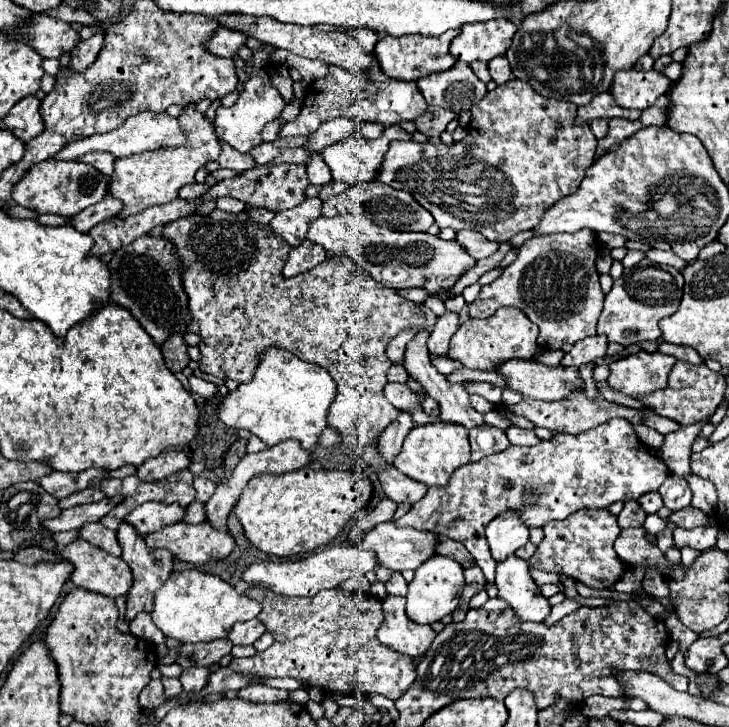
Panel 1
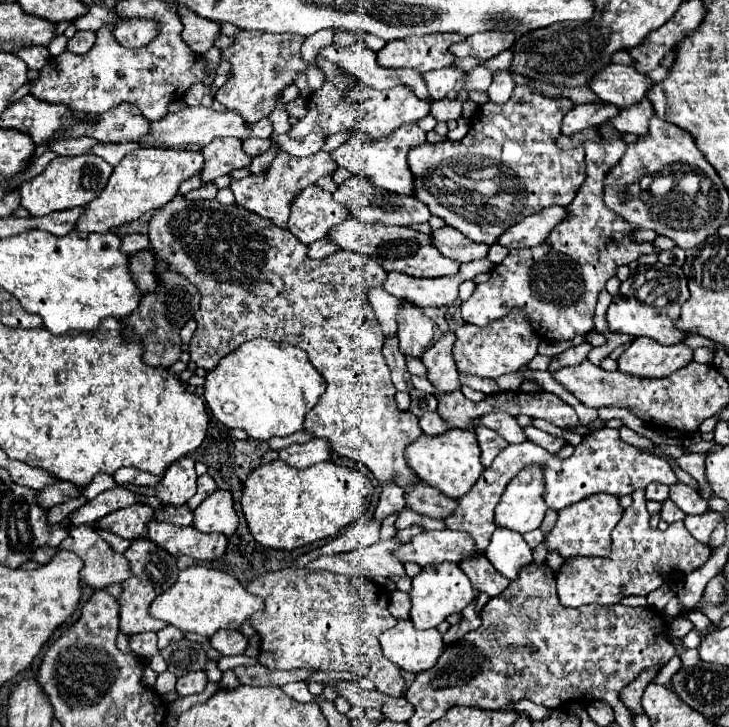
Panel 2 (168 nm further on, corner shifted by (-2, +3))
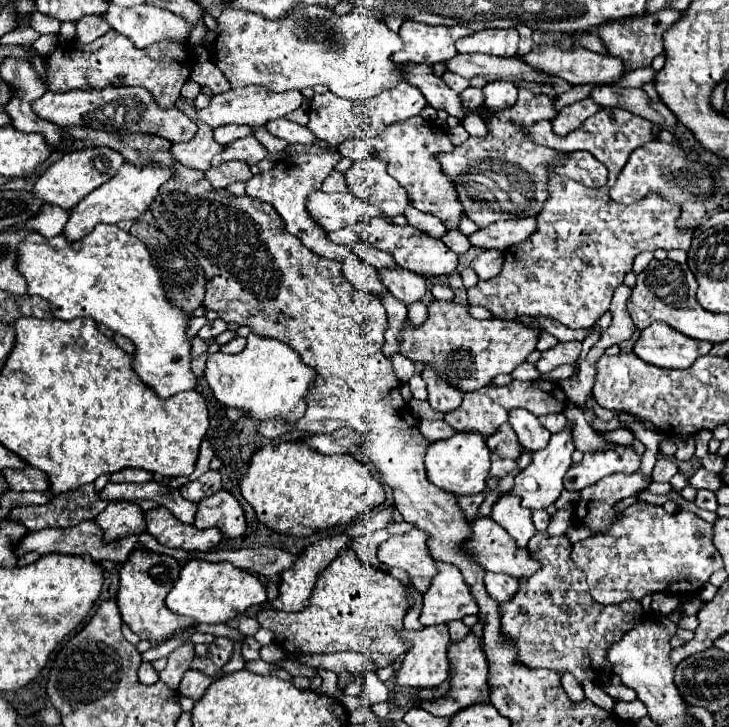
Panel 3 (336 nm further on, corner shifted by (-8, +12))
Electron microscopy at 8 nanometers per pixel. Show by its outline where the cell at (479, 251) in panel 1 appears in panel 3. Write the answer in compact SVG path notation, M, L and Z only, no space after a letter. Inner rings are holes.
M407 206L405 218L409 220L409 224L413 224L415 228L419 228L421 232L425 232L425 234L429 234L429 236L433 236L433 238L441 238L443 234L449 232L449 228L447 228L447 224L443 224L443 220L439 220L437 216L419 212L419 210L413 208L413 206Z

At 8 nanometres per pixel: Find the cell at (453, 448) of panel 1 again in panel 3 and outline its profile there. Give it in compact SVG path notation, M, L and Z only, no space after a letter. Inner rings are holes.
M455 432L451 440L437 440L435 444L427 446L425 466L427 476L439 488L453 492L453 494L477 494L485 490L485 480L491 468L491 452L485 444L485 438L473 432Z

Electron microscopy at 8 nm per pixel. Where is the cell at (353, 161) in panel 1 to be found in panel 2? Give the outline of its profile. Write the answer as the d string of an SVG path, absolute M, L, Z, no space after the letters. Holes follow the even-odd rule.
M405 125L405 129L397 129L393 137L385 137L385 141L365 141L365 137L351 137L347 143L337 147L331 157L339 167L345 167L353 175L367 175L373 185L383 187L391 193L415 197L415 187L413 187L413 173L407 163L407 151L425 143L425 131L419 129L419 125Z

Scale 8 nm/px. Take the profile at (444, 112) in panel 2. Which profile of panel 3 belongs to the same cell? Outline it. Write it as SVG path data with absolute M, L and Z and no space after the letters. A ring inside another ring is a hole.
M465 88L461 94L459 94L459 98L461 98L461 104L463 104L463 108L467 108L467 110L471 110L471 108L479 108L481 106L481 102L483 102L483 94L481 94L481 90L479 88Z

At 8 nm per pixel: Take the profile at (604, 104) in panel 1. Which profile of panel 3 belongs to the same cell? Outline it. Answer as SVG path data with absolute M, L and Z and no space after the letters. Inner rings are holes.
M591 98L573 102L573 104L565 106L565 108L559 112L559 116L551 122L551 124L553 124L553 130L555 130L555 134L565 136L567 132L577 130L585 118L593 116L593 114L599 112L599 110L601 110L599 104L595 104Z

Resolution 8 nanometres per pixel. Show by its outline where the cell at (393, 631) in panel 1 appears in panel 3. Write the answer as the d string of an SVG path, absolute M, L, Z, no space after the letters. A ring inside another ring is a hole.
M447 624L439 626L425 626L421 630L399 630L399 638L411 648L405 654L405 660L397 672L397 684L407 686L407 688L433 688L439 686L441 682L447 680L449 674L449 662L447 662L447 646L449 646L449 628Z

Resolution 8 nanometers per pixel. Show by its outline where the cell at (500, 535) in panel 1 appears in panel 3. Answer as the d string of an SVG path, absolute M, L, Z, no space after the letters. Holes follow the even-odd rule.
M569 422L563 432L551 436L547 448L543 448L539 452L529 452L531 462L525 470L521 470L515 476L515 486L509 490L509 494L519 496L523 508L529 508L529 510L545 510L547 506L551 506L563 490L563 476L569 470L569 466L573 464L573 460L571 460L573 450L575 450L575 446L571 442L571 422Z

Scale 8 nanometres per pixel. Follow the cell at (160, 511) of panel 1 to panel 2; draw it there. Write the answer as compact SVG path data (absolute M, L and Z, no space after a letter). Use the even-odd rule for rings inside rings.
M133 505L113 511L97 521L97 531L109 531L123 539L143 539L147 535L147 523L153 519L153 509L149 505Z

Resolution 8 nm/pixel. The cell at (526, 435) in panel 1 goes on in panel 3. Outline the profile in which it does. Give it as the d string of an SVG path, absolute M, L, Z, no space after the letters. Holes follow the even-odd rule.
M569 403L563 410L567 419L573 424L573 444L575 448L579 448L581 452L589 452L589 450L605 450L607 448L607 440L603 440L601 436L597 436L597 432L587 424L585 416L581 410L577 410L572 403Z

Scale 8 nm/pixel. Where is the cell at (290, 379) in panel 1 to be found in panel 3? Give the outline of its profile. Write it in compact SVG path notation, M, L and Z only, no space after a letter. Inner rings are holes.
M257 334L247 336L247 346L239 354L211 354L205 368L205 380L215 398L227 408L243 410L257 426L267 420L279 420L291 426L299 422L307 410L307 392L315 384L315 376L315 370L303 364L289 344Z

